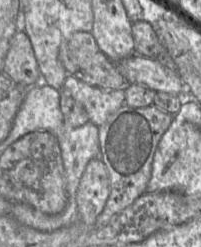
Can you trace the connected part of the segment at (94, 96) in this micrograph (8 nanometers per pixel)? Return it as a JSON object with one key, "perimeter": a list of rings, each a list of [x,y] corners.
{"perimeter":[[[72,76],[67,77],[61,91],[67,91],[85,109],[88,122],[98,127],[125,105],[124,90],[101,89]]]}

